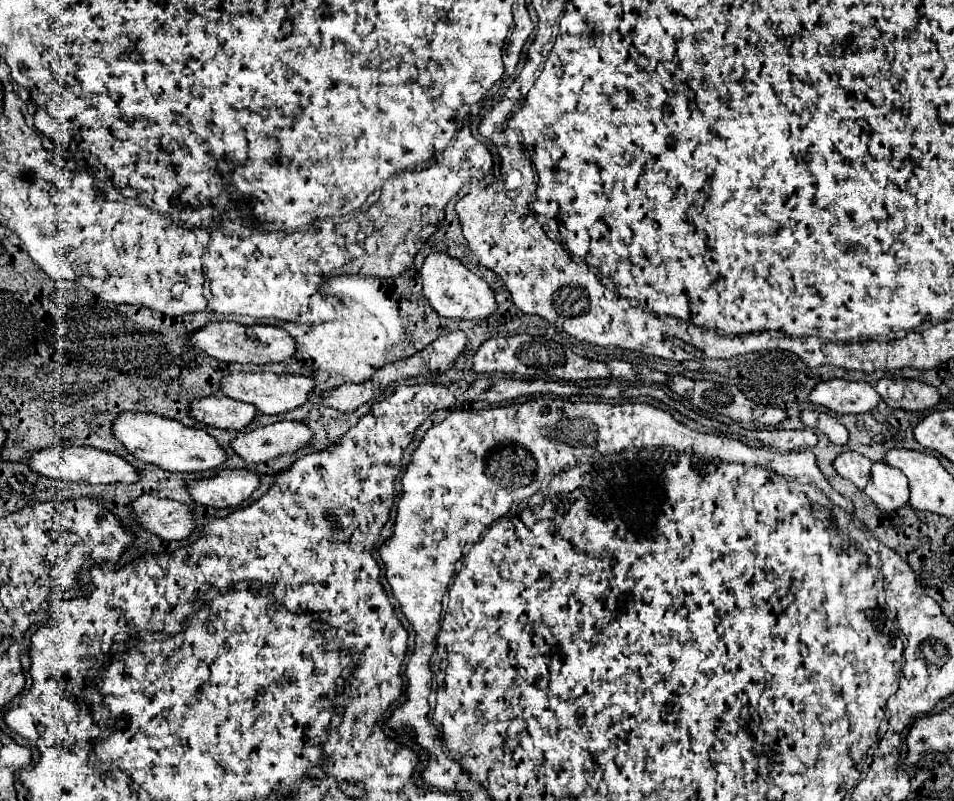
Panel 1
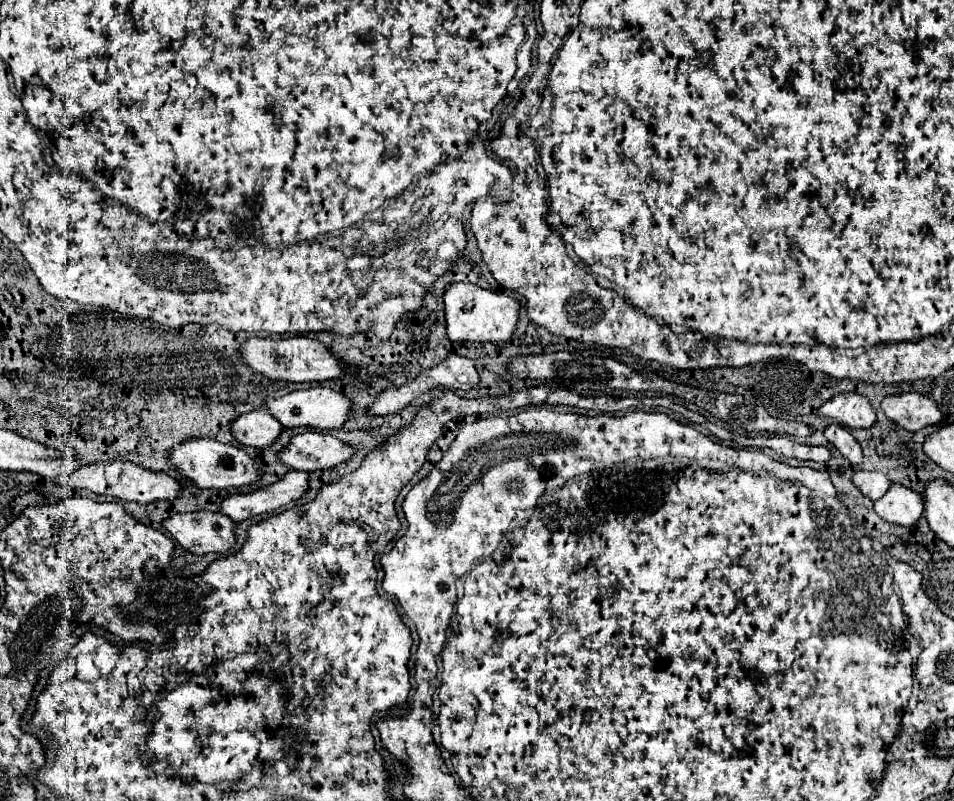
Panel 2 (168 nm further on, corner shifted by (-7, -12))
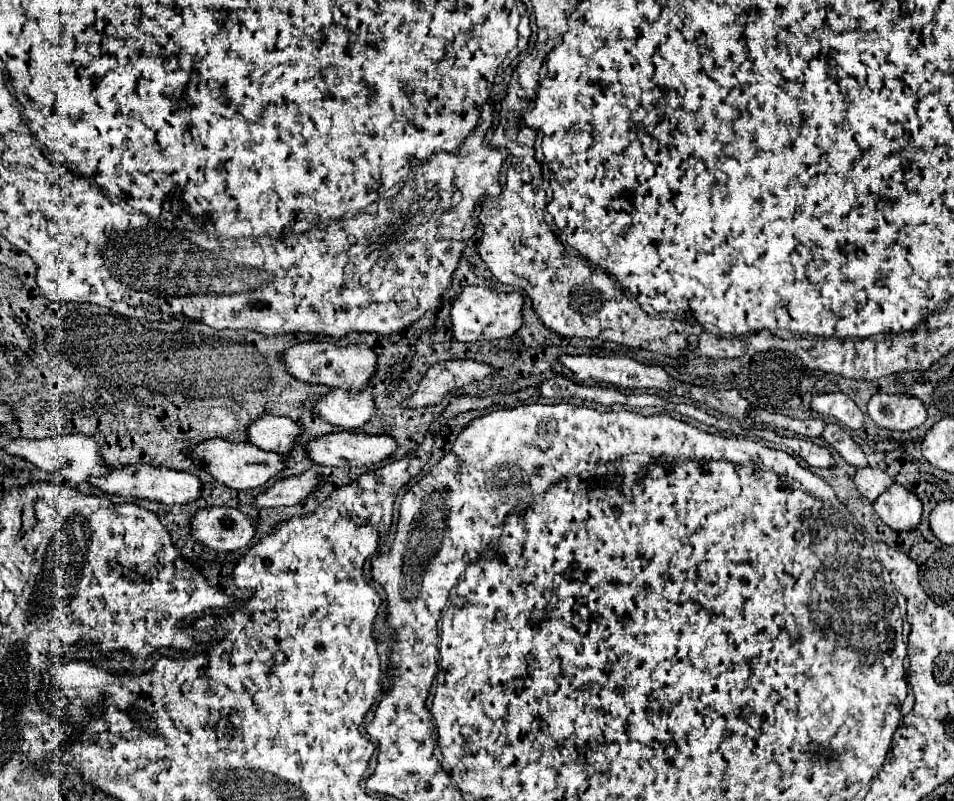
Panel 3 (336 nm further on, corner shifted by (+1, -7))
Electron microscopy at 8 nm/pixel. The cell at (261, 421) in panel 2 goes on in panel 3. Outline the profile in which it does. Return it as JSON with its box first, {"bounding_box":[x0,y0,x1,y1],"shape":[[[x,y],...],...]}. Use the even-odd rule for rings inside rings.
{"bounding_box":[246,416,302,454],"shape":[[[264,416],[246,428],[248,440],[252,444],[276,454],[288,454],[300,432],[302,430],[298,424],[282,416]]]}

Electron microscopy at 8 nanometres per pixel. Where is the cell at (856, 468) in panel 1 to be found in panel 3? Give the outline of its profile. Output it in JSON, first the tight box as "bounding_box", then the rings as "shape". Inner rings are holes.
{"bounding_box":[854,468,892,502],"shape":[[[858,468],[856,474],[854,474],[854,482],[856,482],[856,488],[870,500],[874,502],[890,484],[892,484],[892,478],[888,478],[888,474],[884,474],[882,470],[876,470],[876,468]]]}

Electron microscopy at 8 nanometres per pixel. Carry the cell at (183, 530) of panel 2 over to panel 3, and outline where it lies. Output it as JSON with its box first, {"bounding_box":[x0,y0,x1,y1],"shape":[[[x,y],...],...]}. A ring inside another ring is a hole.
{"bounding_box":[190,508,254,552],"shape":[[[204,508],[190,518],[192,538],[218,552],[236,552],[254,536],[254,522],[234,508]]]}

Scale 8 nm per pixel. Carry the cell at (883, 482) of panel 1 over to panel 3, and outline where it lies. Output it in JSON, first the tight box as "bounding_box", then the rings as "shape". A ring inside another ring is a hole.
{"bounding_box":[874,484,922,530],"shape":[[[892,484],[874,502],[876,514],[894,530],[912,530],[922,516],[920,498],[900,484]]]}

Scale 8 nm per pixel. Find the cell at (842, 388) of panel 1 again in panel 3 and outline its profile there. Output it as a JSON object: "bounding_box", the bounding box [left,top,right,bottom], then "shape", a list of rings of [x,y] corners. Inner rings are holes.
{"bounding_box":[810,392,864,430],"shape":[[[842,392],[818,394],[818,396],[812,398],[810,406],[812,406],[814,412],[820,412],[820,414],[828,414],[828,416],[838,418],[844,426],[848,426],[852,430],[862,428],[864,416],[862,416],[860,408],[856,406],[856,402],[850,396],[846,396]]]}

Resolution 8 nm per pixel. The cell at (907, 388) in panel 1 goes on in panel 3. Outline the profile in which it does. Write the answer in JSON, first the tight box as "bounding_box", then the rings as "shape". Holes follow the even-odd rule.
{"bounding_box":[868,394,926,430],"shape":[[[874,394],[868,402],[870,418],[888,430],[912,430],[926,420],[924,402],[910,394]]]}

